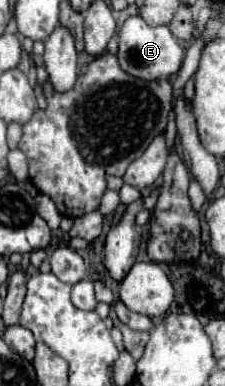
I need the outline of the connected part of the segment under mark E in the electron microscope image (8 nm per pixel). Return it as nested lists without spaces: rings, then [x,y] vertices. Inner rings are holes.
[[[132,16],[124,22],[118,36],[120,36],[118,60],[120,68],[126,74],[142,80],[160,80],[160,78],[170,78],[180,70],[184,50],[180,48],[178,40],[174,38],[168,26],[148,26],[140,16]]]

